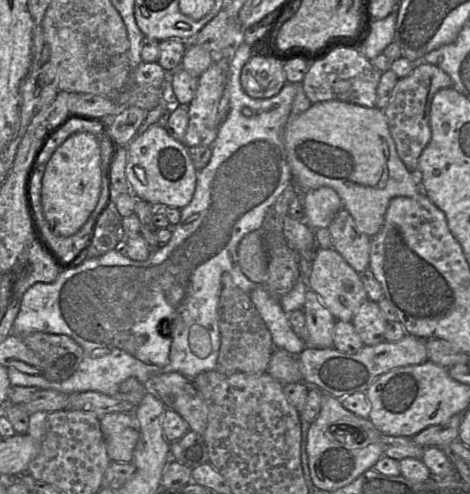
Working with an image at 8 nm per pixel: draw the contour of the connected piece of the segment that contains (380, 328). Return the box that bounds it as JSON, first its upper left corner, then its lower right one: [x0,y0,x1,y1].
[351,300,388,345]

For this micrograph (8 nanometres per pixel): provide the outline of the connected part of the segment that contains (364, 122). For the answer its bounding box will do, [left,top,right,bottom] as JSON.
[284,101,423,236]

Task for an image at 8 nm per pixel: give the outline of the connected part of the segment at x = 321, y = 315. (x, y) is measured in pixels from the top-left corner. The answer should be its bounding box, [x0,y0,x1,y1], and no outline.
[303,289,336,348]

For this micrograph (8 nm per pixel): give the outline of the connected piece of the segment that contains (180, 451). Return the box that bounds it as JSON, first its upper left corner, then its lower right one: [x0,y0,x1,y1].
[170,430,209,469]

